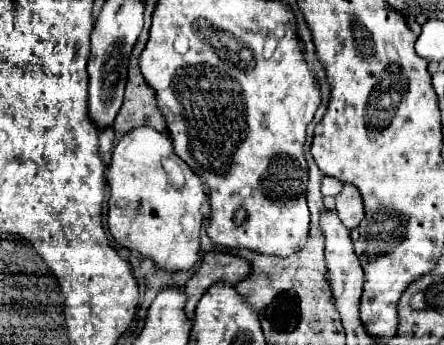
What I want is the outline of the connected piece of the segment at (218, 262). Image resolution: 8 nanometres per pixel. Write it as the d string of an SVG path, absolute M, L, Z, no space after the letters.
M207 251L201 267L193 273L193 277L185 285L187 305L185 313L189 319L195 317L195 307L203 293L217 281L225 281L237 285L241 279L247 279L251 273L251 263L239 255L223 253L223 251Z

